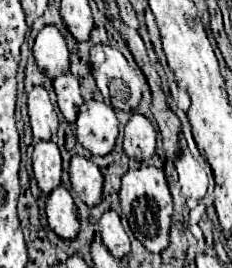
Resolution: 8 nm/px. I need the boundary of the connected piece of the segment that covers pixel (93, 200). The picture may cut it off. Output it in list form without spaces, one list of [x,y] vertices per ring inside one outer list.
[[[73,155],[69,165],[69,179],[71,187],[87,205],[97,205],[101,201],[103,175],[93,161],[85,159],[83,155]]]

